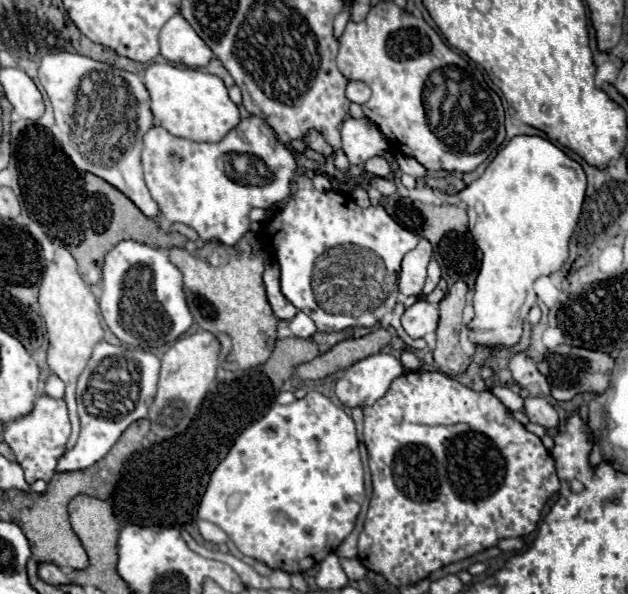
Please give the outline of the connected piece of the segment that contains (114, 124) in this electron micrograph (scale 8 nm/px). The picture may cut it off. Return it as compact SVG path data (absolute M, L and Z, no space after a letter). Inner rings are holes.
M58 51L58 53L48 53L42 57L40 69L38 69L38 79L42 87L48 93L48 99L54 107L54 117L56 125L60 127L62 133L62 149L70 157L70 161L80 169L94 173L120 189L132 203L146 215L146 217L156 217L158 207L152 201L142 169L140 169L140 145L142 145L142 135L154 125L154 117L150 111L150 97L148 91L144 89L142 79L136 73L118 69L108 63L94 61L90 57L84 57L80 53L68 53L68 51Z

